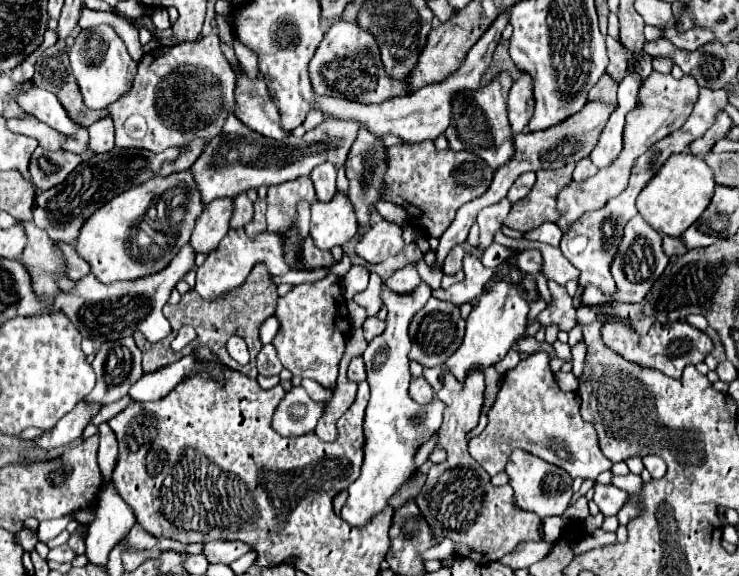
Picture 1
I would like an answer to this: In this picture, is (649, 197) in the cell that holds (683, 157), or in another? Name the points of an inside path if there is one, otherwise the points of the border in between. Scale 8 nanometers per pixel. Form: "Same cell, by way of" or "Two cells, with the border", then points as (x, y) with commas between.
Same cell, by way of (662, 176)

